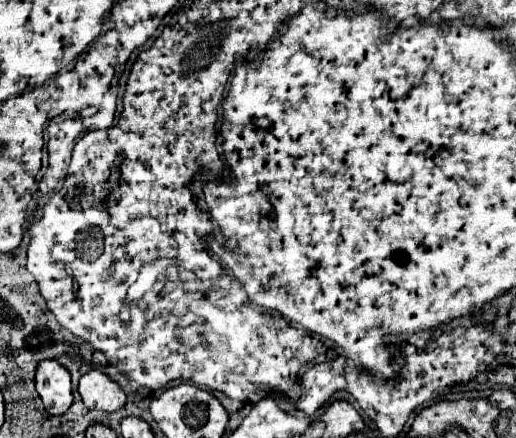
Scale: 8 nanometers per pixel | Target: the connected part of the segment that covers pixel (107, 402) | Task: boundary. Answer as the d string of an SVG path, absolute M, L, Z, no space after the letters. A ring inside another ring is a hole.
M90 371L90 373L82 375L78 391L88 409L114 413L114 411L122 409L126 403L124 391L108 375L104 375L100 371Z

